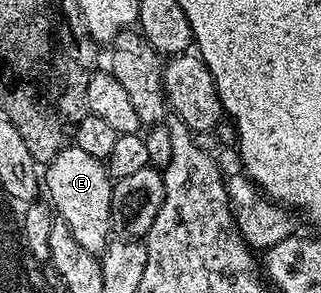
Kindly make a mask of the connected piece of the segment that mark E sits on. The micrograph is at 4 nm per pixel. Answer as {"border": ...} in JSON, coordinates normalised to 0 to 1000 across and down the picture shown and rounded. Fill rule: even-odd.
{"border":[[[209,495],[140,573],[137,652],[156,662],[150,679],[174,724],[178,744],[196,747],[212,768],[224,809],[237,809],[237,823],[249,823],[249,836],[262,836],[262,850],[274,850],[274,863],[315,874],[318,860],[330,853],[333,829],[349,812],[349,765],[343,754],[343,730],[349,727],[349,614],[340,590],[330,587],[327,553],[262,522],[262,509]]]}

